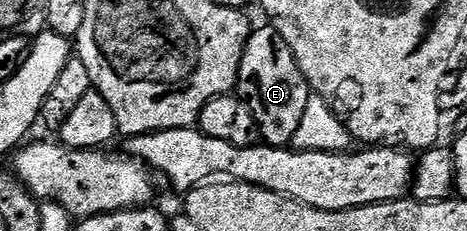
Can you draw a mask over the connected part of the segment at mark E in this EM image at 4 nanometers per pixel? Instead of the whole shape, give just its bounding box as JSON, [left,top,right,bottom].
[237,28,309,147]

